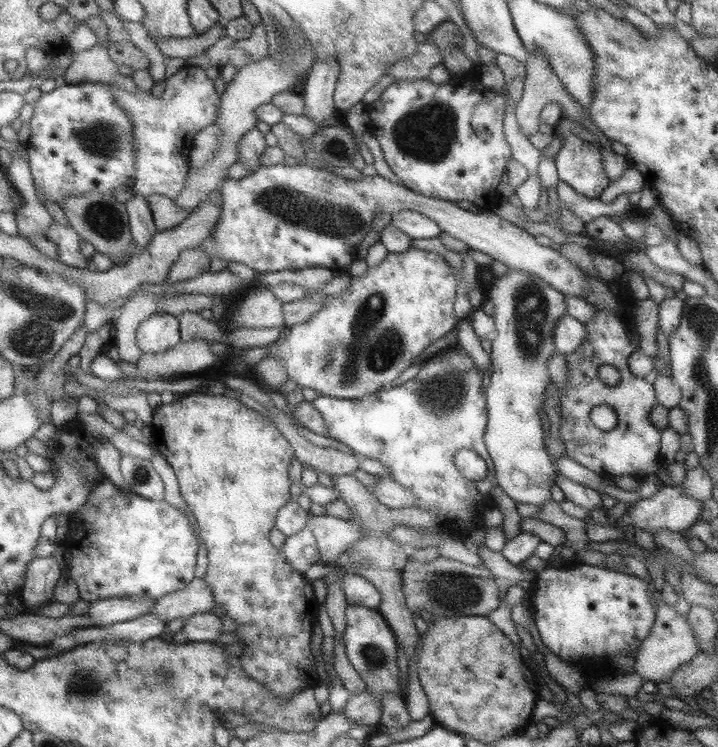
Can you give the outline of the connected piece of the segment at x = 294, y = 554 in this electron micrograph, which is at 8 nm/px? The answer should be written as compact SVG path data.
M304 527L300 532L287 537L281 550L288 564L301 573L305 573L308 568L321 560L317 540L310 527Z

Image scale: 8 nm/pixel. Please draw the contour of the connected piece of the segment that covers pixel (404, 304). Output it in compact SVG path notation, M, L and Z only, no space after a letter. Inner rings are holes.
M410 248L406 252L398 252L389 254L380 265L374 268L368 268L366 273L362 276L352 276L349 287L340 296L328 297L324 306L314 315L312 315L306 322L290 326L290 333L285 339L281 339L278 344L268 353L278 357L281 363L285 364L288 369L289 378L295 380L300 388L310 388L319 395L330 396L336 399L360 398L360 396L368 396L380 388L388 387L396 380L396 376L400 376L412 362L426 347L430 346L434 340L438 340L447 332L456 330L458 323L454 316L453 306L457 297L457 290L459 289L459 280L456 270L445 261L444 258L435 254L434 252L426 252L426 250L418 250L418 248Z

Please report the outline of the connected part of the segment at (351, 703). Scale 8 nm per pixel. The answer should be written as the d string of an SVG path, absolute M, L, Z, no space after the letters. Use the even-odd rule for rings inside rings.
M367 691L351 695L343 711L356 727L381 723L382 703L377 702Z

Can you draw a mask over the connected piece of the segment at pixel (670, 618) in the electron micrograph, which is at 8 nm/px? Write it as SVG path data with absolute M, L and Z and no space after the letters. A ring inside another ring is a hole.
M661 593L656 595L658 609L656 612L656 623L652 627L652 632L640 645L636 657L634 657L634 674L642 675L645 680L658 683L669 680L669 676L674 675L678 668L686 665L690 660L699 654L699 640L696 640L696 634L692 632L688 624L688 616L682 616L674 610L674 607L668 606L663 600Z

